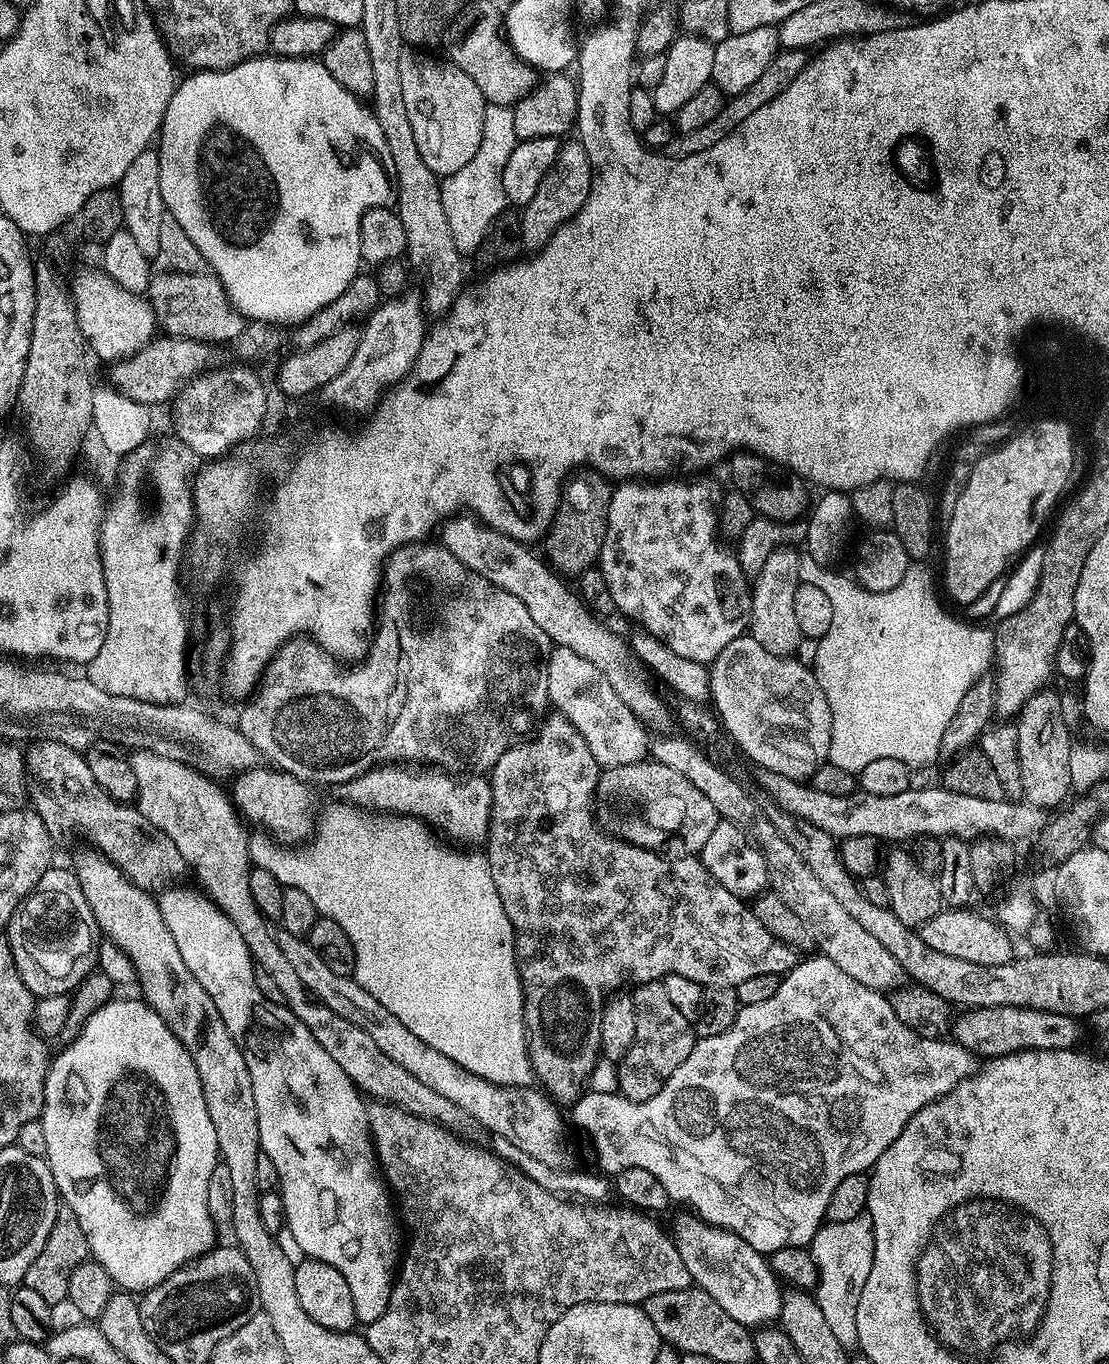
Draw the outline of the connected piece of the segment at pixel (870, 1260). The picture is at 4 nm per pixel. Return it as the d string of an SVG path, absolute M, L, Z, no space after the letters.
M865 1214L850 1218L850 1222L825 1223L814 1234L810 1251L820 1275L814 1295L819 1301L822 1314L830 1318L844 1316L848 1326L855 1325L858 1298L862 1294L862 1286L866 1286L866 1278L870 1278L870 1266L874 1266L874 1230L871 1218Z

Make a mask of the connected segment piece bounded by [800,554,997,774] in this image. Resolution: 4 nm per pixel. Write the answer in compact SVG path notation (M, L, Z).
M807 554L800 556L801 581L805 584L818 586L818 590L823 590L826 593L826 598L830 598L830 606L834 606L834 622L830 622L830 630L815 645L816 664L814 663L814 671L816 681L822 686L822 694L826 694L826 702L830 706L830 714L832 715L832 733L830 734L830 750L828 751L827 763L838 766L838 770L859 774L870 762L880 758L900 759L912 770L924 768L927 764L934 763L936 756L941 755L942 734L946 734L946 726L950 726L950 718L954 718L954 713L961 705L962 698L966 698L966 694L970 691L972 685L987 673L984 672L987 668L989 671L989 668L993 665L997 642L993 629L991 632L988 628L971 628L970 625L955 620L940 605L940 600L936 597L936 588L932 585L932 576L923 568L924 566L920 562L913 563L906 570L906 578L902 582L898 582L898 586L894 590L871 592L861 588L855 579L849 578L847 580L846 577L832 572L834 570L819 565Z

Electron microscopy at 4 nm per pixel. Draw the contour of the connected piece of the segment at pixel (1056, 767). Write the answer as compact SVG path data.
M1050 688L1040 689L1026 702L1026 706L1018 713L1016 722L1023 801L1032 808L1047 812L1058 805L1061 807L1069 799L1068 794L1071 795L1073 789L1070 778L1070 754L1074 747L1061 700Z

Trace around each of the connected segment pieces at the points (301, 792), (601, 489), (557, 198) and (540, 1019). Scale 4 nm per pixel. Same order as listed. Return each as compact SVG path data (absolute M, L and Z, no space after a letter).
M272 766L254 767L249 772L239 773L233 780L236 781L233 782L232 788L230 787L230 795L241 817L249 825L257 824L258 827L265 828L269 832L267 835L275 843L296 846L299 845L299 840L307 841L313 835L313 785Z
M580 470L565 483L560 494L560 505L552 527L546 533L551 563L562 574L569 572L574 578L588 571L600 559L600 551L608 529L608 503L612 500L614 488L608 477L595 470Z
M576 138L561 143L560 153L556 155L556 165L548 171L546 178L542 178L542 186L538 186L538 194L534 194L534 198L530 198L530 202L523 205L521 212L524 213L519 213L521 245L527 251L529 248L529 253L538 253L563 224L580 213L591 192L592 167L586 150Z
M555 714L556 716L545 715L543 717L544 725L540 728L540 733L533 738L529 744L520 744L517 746L509 746L506 751L496 760L496 767L491 769L490 772L490 783L492 786L492 807L494 809L494 823L489 829L489 840L486 844L486 851L488 869L492 871L492 877L494 878L494 886L498 890L498 898L502 898L502 906L506 910L506 918L510 918L512 923L512 928L515 930L516 938L516 953L517 959L520 966L520 981L524 986L524 1018L525 1023L528 1026L528 1050L532 1057L532 1066L534 1069L534 1076L537 1081L541 1080L544 1083L543 1089L547 1092L547 1095L551 1097L557 1105L560 1106L572 1106L580 1099L586 1092L586 1086L584 1083L588 1079L593 1079L594 1073L596 1071L597 1064L600 1063L602 1059L602 1045L600 1039L602 1038L602 1018L604 1017L604 1005L609 999L610 994L615 993L620 983L629 976L632 980L637 980L640 984L648 984L651 980L656 980L656 982L663 981L665 976L681 976L682 978L688 978L690 982L699 984L705 989L736 989L739 984L746 982L750 978L758 978L759 976L771 976L773 978L783 977L785 974L792 971L798 963L798 953L796 949L786 946L778 938L774 938L770 934L770 930L766 930L766 926L762 926L762 922L758 922L756 913L752 911L751 907L747 903L741 902L739 897L734 894L730 894L728 890L719 882L717 882L711 874L704 869L703 864L700 863L699 859L693 858L691 856L681 856L679 858L665 859L661 853L658 852L648 852L644 848L636 848L633 844L626 844L622 840L615 839L608 835L603 828L600 827L596 819L596 809L594 807L596 803L596 788L600 784L600 777L602 775L602 769L600 764L594 758L594 754L590 754L590 746L586 746L586 738L582 738L582 734L578 734L578 730L572 725L566 717L562 714Z

